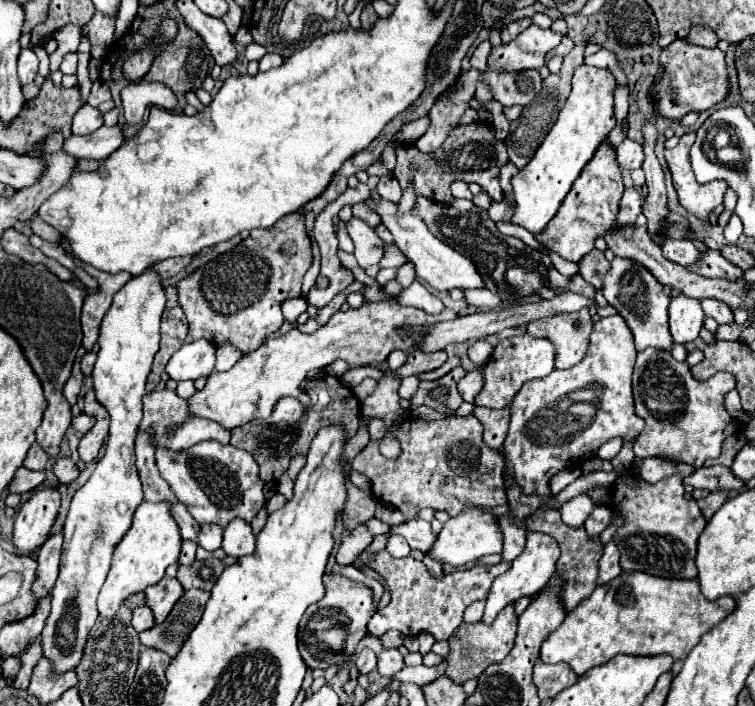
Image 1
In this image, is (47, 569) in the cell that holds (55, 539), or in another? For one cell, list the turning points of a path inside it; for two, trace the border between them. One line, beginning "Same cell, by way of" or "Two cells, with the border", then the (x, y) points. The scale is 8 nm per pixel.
Same cell, by way of (42, 562)

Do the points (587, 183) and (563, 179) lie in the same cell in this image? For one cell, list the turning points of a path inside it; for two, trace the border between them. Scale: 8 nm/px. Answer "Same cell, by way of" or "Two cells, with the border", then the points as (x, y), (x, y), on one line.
Two cells, with the border (560, 207), (565, 197), (569, 195), (570, 190), (573, 188), (574, 182), (586, 167), (586, 164), (589, 164), (590, 160), (594, 157)

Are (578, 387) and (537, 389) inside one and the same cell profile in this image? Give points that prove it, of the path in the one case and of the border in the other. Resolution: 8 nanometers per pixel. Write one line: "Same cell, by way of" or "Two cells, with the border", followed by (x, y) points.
Same cell, by way of (561, 380)

